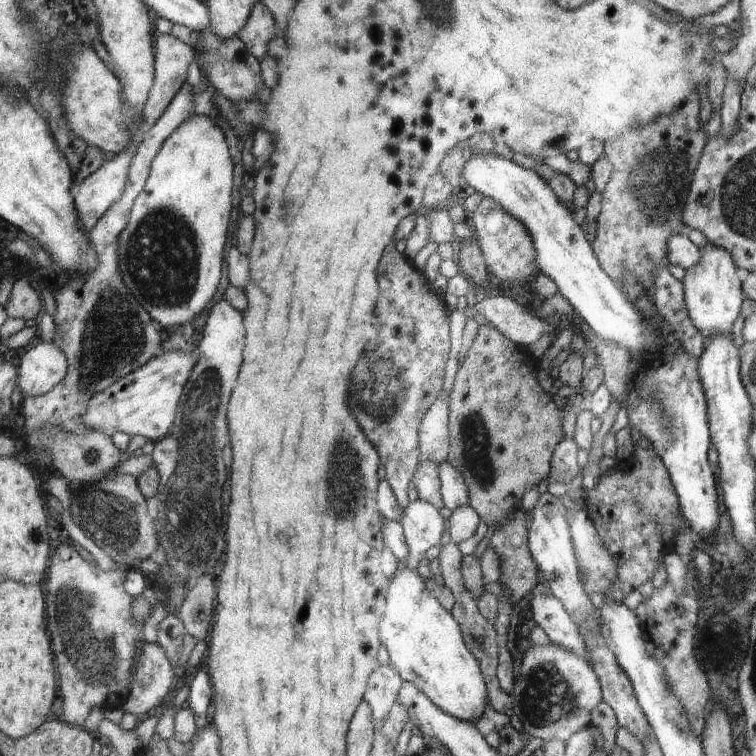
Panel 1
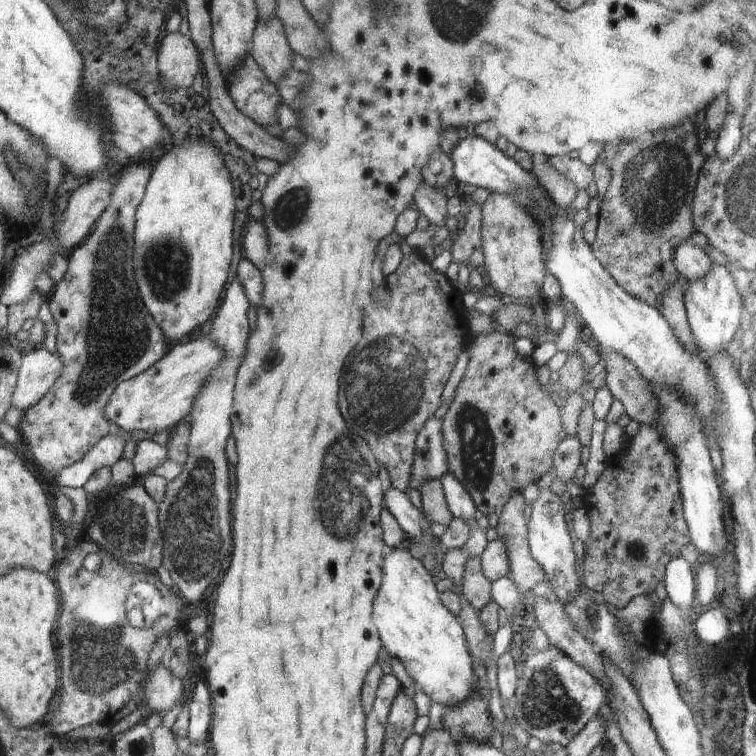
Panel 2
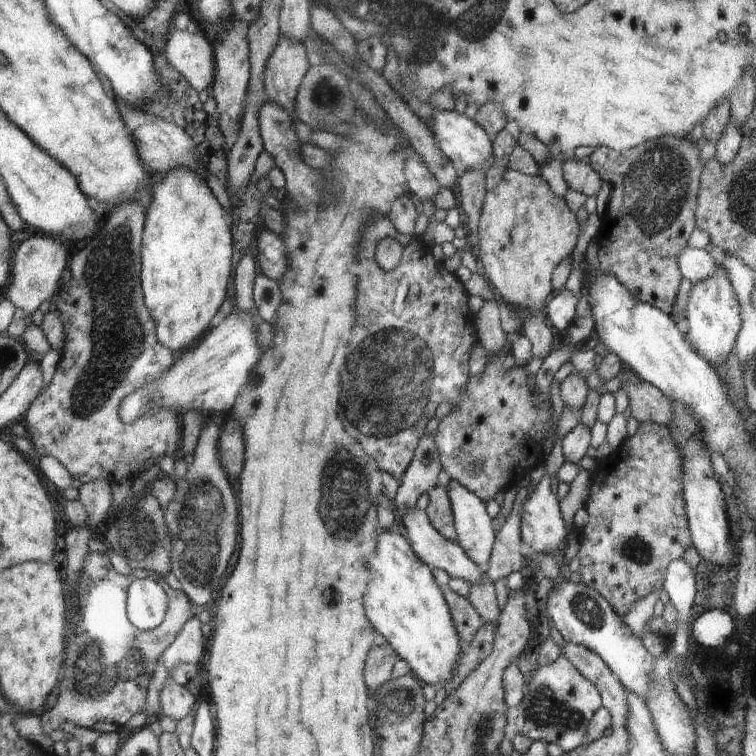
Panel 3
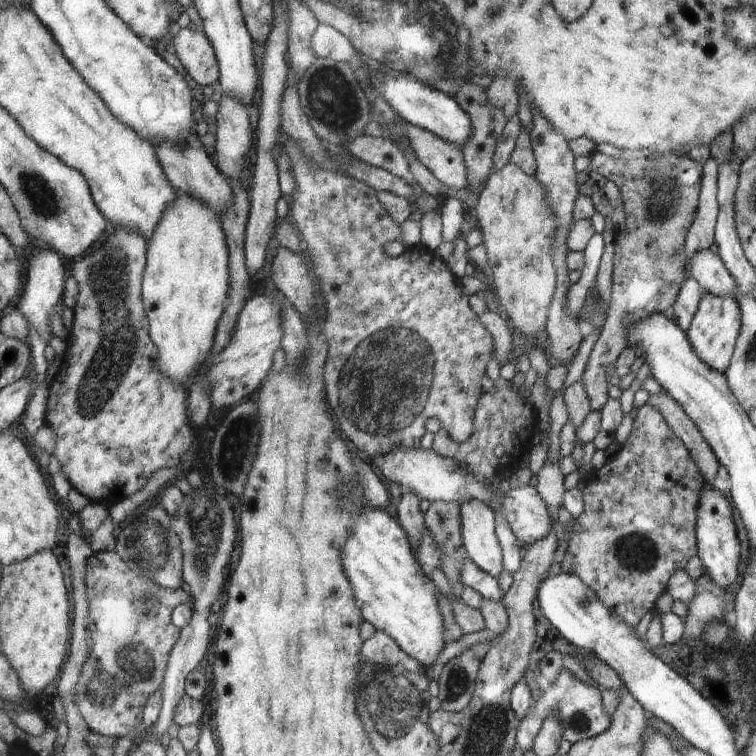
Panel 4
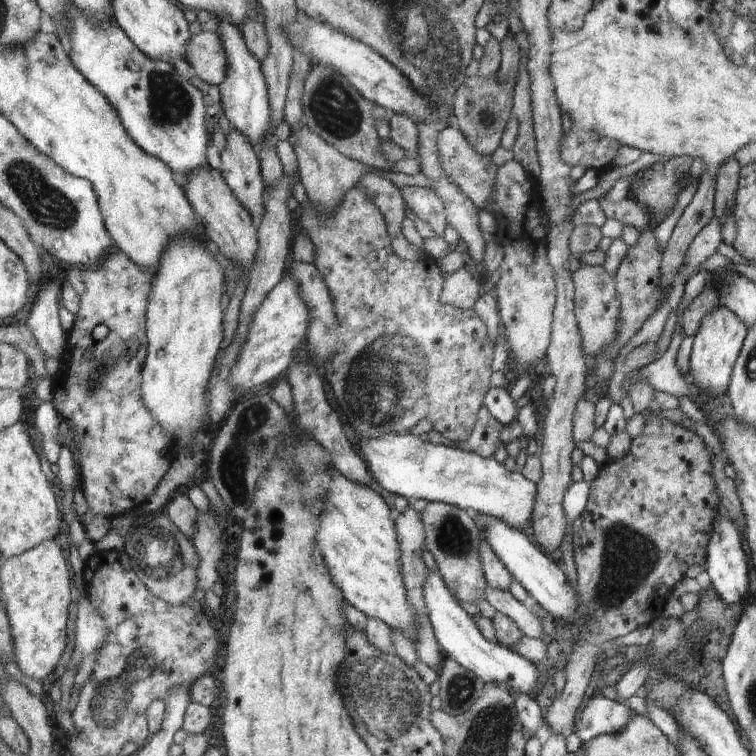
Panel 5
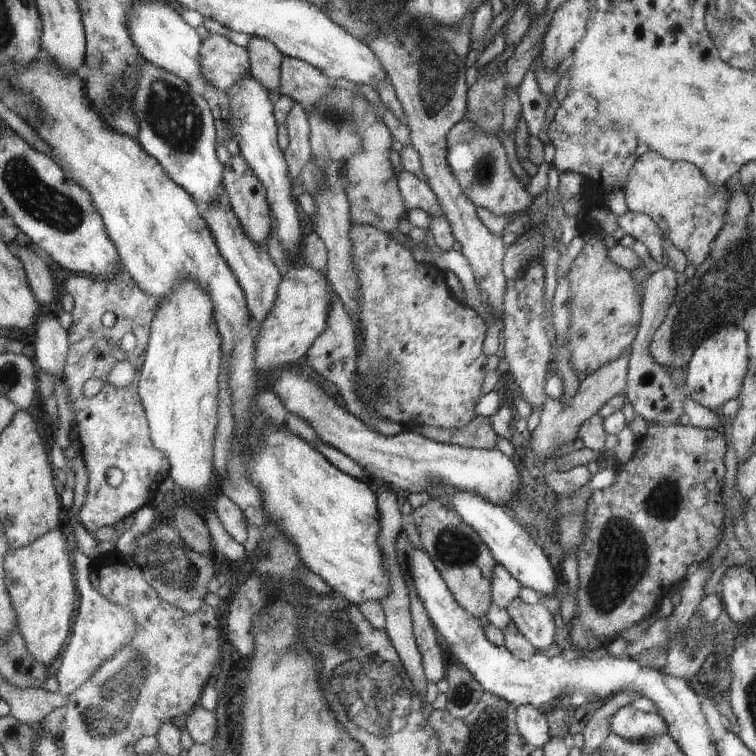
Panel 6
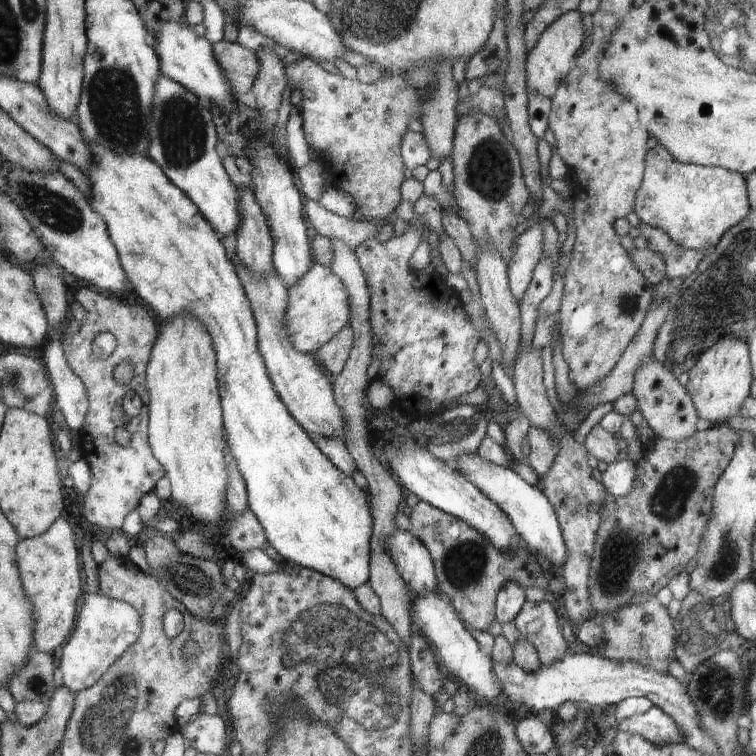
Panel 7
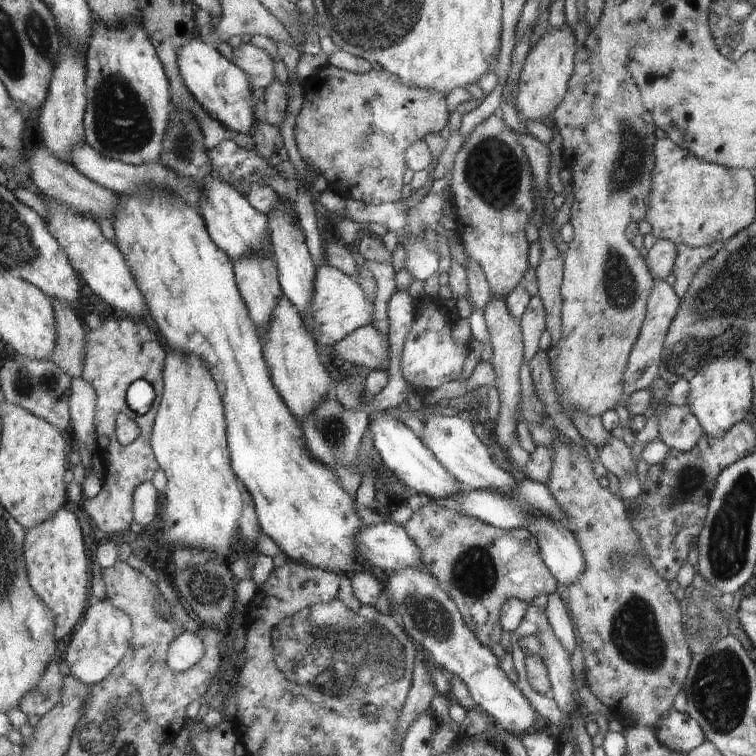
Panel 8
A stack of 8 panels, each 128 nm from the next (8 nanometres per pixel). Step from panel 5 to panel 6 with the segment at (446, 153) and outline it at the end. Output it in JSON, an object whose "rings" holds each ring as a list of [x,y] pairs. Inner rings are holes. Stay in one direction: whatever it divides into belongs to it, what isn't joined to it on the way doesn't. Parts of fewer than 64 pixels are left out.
{"rings":[[[463,118],[460,122],[452,126],[452,130],[448,132],[446,150],[448,150],[448,166],[454,178],[458,180],[462,192],[472,200],[472,204],[474,204],[476,208],[480,206],[480,208],[490,210],[490,212],[496,214],[496,216],[504,216],[504,214],[508,214],[510,210],[520,210],[522,206],[530,206],[532,198],[530,198],[530,194],[524,190],[524,186],[516,180],[516,176],[514,176],[514,172],[512,172],[512,166],[510,166],[510,162],[508,162],[506,150],[504,150],[504,146],[500,144],[500,140],[498,140],[496,134],[484,134],[484,131],[480,130],[480,128],[474,124],[473,120]]]}

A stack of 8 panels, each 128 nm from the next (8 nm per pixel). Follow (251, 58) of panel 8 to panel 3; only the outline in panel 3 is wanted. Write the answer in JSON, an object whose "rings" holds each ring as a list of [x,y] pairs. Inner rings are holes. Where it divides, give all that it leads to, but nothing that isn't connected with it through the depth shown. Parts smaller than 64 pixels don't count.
{"rings":[[[174,29],[167,38],[164,58],[176,74],[200,92],[212,84],[214,78],[214,48],[202,36],[202,31],[192,34]]]}

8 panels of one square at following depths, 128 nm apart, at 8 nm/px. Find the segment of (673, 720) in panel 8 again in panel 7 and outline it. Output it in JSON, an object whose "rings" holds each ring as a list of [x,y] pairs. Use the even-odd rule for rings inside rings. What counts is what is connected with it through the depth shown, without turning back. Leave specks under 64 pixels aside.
{"rings":[[[653,706],[642,714],[630,716],[617,722],[620,724],[620,731],[630,732],[630,734],[640,734],[642,738],[648,739],[648,742],[656,746],[682,743],[684,736],[678,732],[676,722],[660,710],[658,706]]]}

